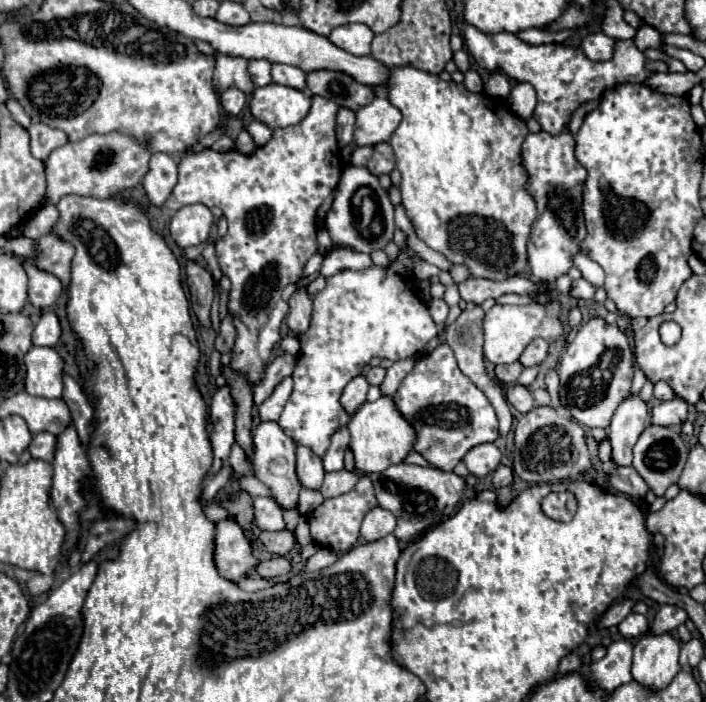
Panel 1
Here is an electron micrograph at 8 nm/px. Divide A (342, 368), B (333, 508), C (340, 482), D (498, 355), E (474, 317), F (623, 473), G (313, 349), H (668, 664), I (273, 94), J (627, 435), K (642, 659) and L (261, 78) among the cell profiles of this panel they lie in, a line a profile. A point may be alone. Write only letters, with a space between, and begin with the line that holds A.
A G
B
C
D
E
F
H K
I
J
L

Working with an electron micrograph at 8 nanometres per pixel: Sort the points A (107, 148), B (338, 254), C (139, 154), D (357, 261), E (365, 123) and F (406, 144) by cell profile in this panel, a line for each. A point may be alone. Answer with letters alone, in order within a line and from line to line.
A C
B D
E
F

